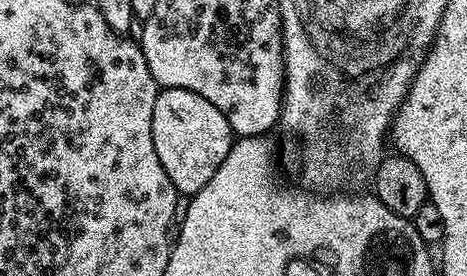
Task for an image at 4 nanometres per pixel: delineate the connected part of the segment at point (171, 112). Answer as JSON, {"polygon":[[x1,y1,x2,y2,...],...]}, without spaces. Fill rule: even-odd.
{"polygon":[[193,90,160,91,153,106,153,150,157,150,157,158,161,158,161,166,165,166,165,174,169,174,169,182,173,182,176,192,187,198,200,192,211,182,213,174,217,174,221,162,225,162,232,143,229,122,225,122,225,114,213,102,205,102]]}

